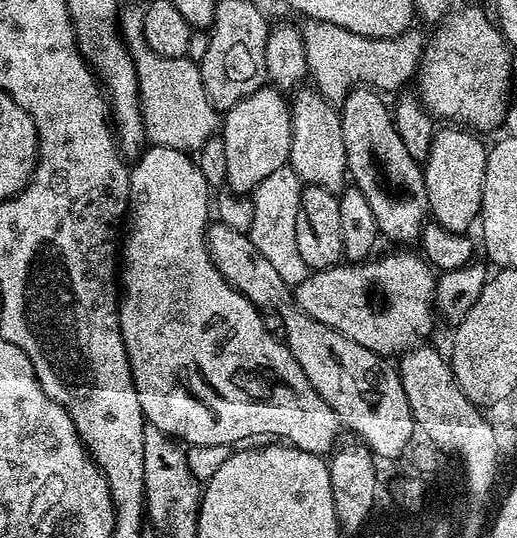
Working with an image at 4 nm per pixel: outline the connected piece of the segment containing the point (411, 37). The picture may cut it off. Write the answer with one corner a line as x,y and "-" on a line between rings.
306,21
303,24
300,30
307,51
309,78
314,78
313,86
334,105
341,104
354,88
361,86
379,93
401,92
405,88
402,86
418,74
424,39
417,35
417,30
411,29
395,39
369,39
331,23

